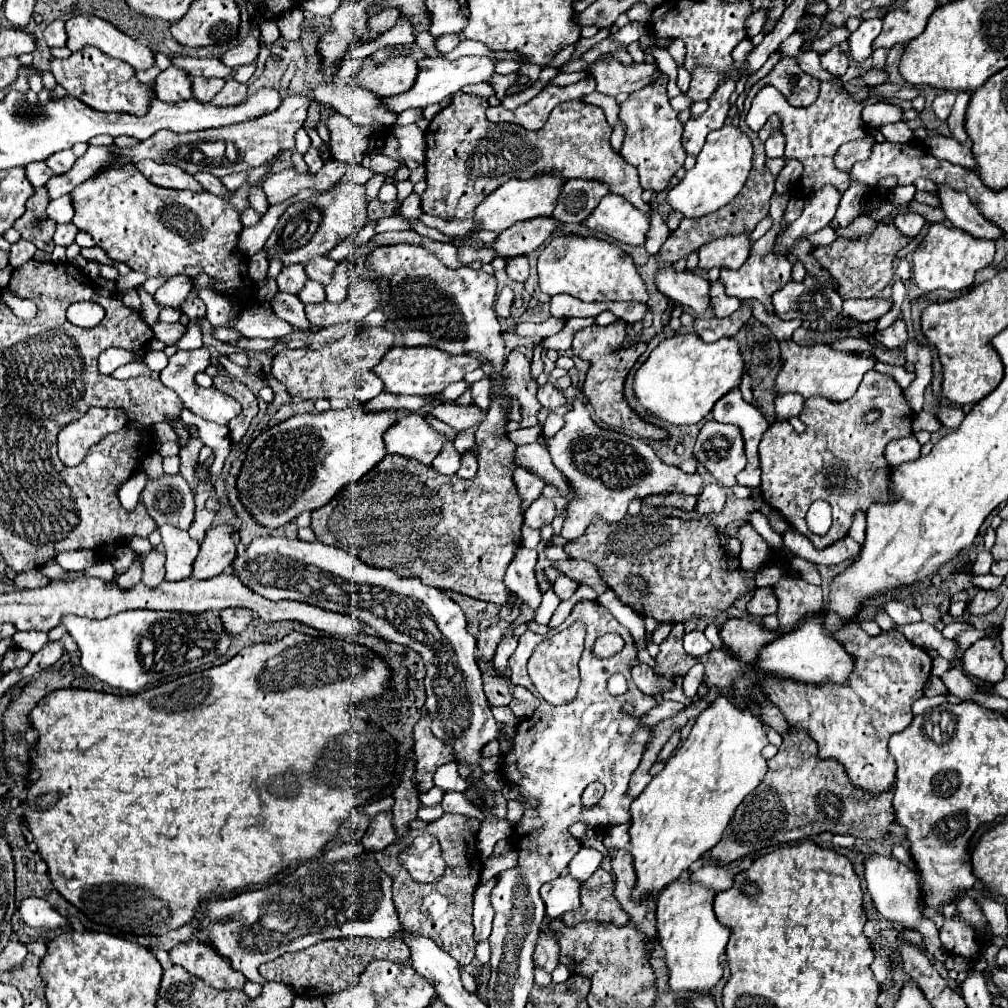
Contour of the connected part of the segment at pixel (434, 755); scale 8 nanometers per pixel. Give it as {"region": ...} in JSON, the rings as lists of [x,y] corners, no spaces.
{"region":[[[422,716],[414,726],[414,752],[418,758],[416,764],[418,792],[424,794],[434,786],[432,778],[436,768],[454,762],[454,750],[450,750],[450,746],[446,746],[430,732],[430,716]]]}

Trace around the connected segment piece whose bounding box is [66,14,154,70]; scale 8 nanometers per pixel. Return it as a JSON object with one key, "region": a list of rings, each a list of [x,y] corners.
{"region":[[[88,14],[74,16],[66,22],[66,32],[66,46],[72,52],[78,52],[86,46],[96,46],[104,54],[128,62],[134,70],[148,70],[150,66],[154,66],[154,52],[148,46],[122,34],[118,28],[102,18],[94,18]]]}

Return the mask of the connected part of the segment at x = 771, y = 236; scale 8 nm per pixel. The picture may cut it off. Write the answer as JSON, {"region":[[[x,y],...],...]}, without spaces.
{"region":[[[788,193],[774,194],[772,196],[769,216],[773,220],[773,225],[770,230],[768,230],[760,240],[754,242],[748,260],[746,260],[738,270],[726,270],[726,268],[722,268],[722,272],[720,272],[720,280],[726,284],[726,294],[728,294],[728,296],[736,296],[738,300],[756,298],[756,300],[760,300],[760,302],[768,308],[770,314],[774,314],[772,304],[770,304],[772,292],[780,290],[782,286],[786,286],[786,284],[792,280],[792,262],[790,262],[790,258],[786,258],[786,256],[774,252],[776,237],[781,228],[782,215],[784,214],[789,200],[790,194]]]}

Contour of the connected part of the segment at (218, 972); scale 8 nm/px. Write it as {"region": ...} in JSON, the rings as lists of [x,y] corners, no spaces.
{"region":[[[182,942],[170,950],[170,962],[182,966],[196,978],[202,978],[208,986],[218,990],[236,988],[242,990],[246,978],[230,968],[226,958],[218,956],[208,944],[202,942]]]}

